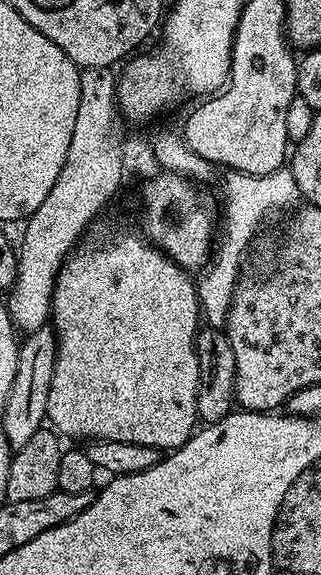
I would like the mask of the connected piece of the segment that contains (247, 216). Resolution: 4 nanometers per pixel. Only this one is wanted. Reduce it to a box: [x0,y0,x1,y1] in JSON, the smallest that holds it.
[196,168,300,328]

